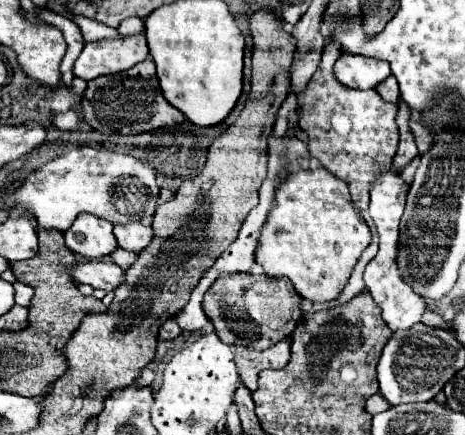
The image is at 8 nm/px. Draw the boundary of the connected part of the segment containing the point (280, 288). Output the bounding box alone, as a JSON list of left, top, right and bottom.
[203,273,303,351]

